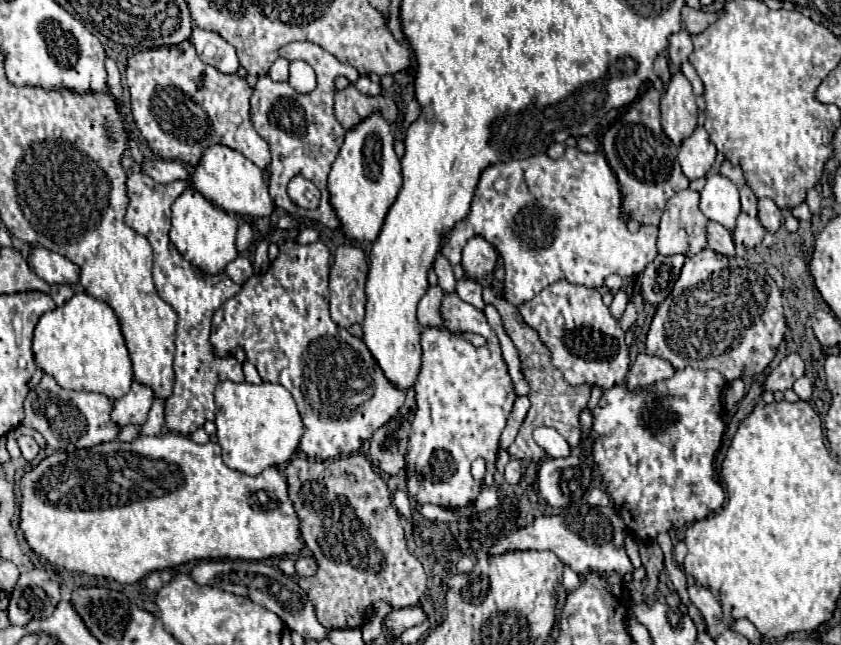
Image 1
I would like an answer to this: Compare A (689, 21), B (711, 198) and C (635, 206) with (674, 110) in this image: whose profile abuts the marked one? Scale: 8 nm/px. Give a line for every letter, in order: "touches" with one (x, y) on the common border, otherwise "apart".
A: apart
B: apart
C: touches (661, 124)

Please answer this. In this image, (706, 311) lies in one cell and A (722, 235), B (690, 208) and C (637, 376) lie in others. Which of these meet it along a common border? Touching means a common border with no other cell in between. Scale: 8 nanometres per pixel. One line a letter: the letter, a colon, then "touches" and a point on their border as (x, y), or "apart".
A: touches (720, 253)
B: touches (697, 252)
C: touches (661, 358)

